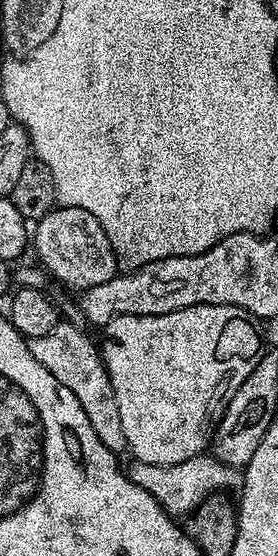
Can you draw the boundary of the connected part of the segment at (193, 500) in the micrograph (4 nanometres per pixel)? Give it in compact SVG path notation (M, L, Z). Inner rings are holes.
M202 454L191 458L187 462L178 464L152 464L142 460L133 460L127 468L131 482L143 486L147 494L154 496L174 518L184 517L192 513L193 509L206 500L208 496L220 493L232 482L234 469L228 464L214 460L212 455ZM185 512L185 513L184 513Z

